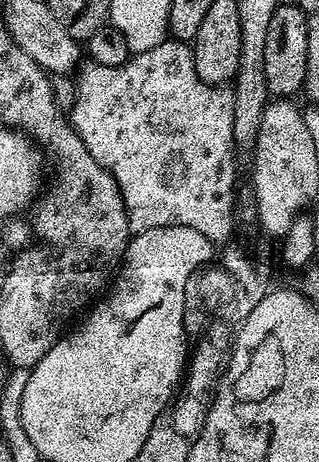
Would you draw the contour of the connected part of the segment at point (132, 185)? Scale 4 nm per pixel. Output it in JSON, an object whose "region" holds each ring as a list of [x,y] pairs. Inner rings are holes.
{"region":[[[165,41],[117,67],[85,62],[74,80],[77,99],[70,110],[70,122],[90,149],[90,157],[118,181],[128,210],[129,232],[182,225],[198,229],[214,245],[227,244],[238,202],[231,86],[202,81],[194,69],[192,48],[184,41]]]}

